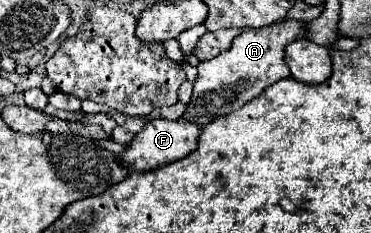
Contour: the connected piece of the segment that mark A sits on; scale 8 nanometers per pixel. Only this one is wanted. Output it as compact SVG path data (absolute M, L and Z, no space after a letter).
M282 20L274 22L266 28L258 30L242 30L230 50L218 54L212 60L204 60L198 66L198 80L194 82L194 96L190 104L186 106L184 120L192 120L198 126L206 126L212 122L212 118L226 116L244 104L248 104L252 98L262 94L270 84L288 78L288 64L284 62L284 48L294 42L306 38L304 22L300 20Z

